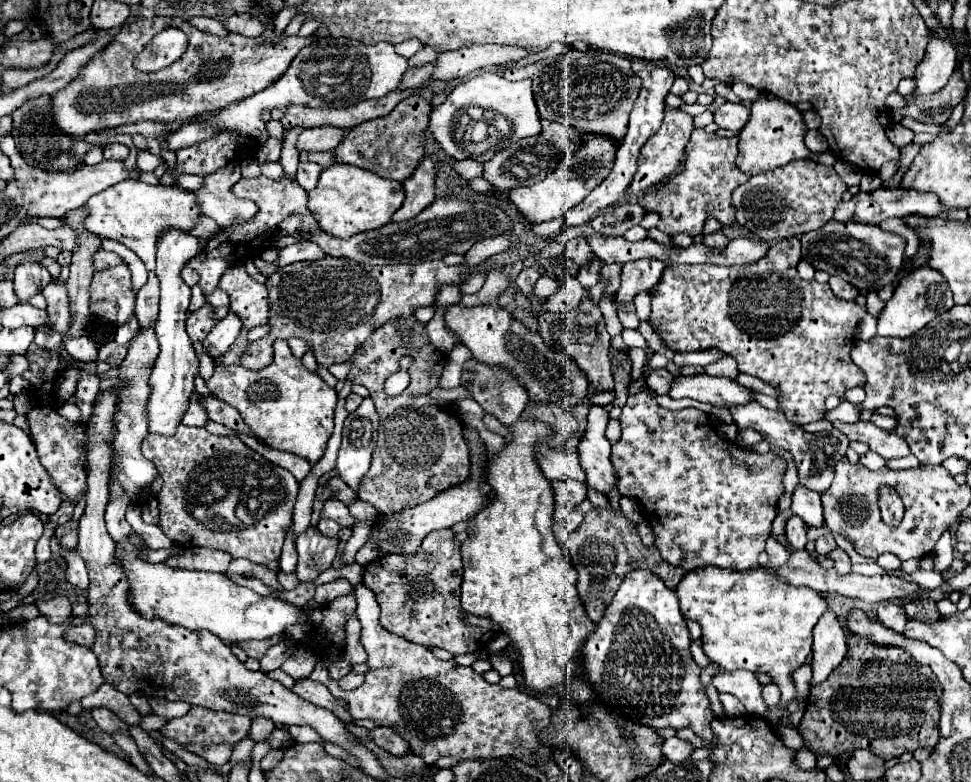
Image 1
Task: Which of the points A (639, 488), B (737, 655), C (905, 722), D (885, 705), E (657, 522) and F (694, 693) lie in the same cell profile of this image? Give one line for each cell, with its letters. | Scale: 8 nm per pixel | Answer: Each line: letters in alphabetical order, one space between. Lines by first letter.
A E
B
C D
F

